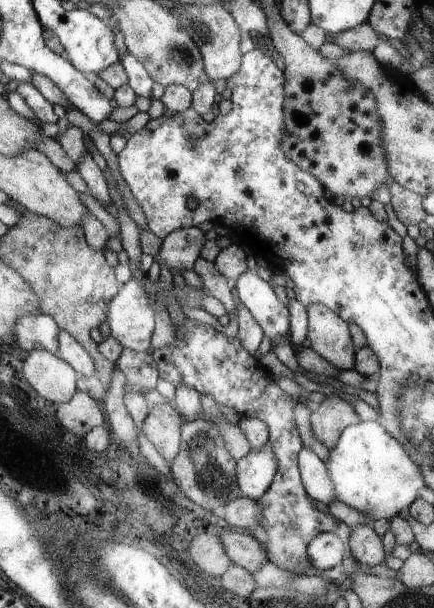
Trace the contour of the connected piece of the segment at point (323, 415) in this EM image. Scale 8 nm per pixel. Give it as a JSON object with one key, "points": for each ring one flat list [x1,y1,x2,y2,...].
{"points":[[331,394,312,409,310,425,315,437,331,451,346,427,361,422,362,418,352,403,343,396]]}

